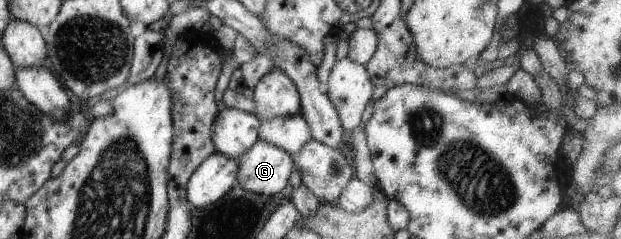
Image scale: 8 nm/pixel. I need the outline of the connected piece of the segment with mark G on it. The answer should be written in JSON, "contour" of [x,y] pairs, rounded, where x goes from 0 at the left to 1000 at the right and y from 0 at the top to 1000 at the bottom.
{"contour":[[[415,582],[382,669],[382,753],[396,799],[441,816],[464,774],[470,720],[469,640]]]}

